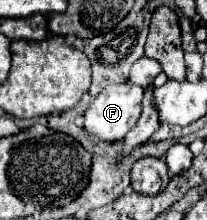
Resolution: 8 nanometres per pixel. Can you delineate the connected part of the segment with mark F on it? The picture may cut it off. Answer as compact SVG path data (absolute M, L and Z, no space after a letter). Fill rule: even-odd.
M131 83L109 85L85 111L85 131L101 141L121 141L141 117L143 89Z

